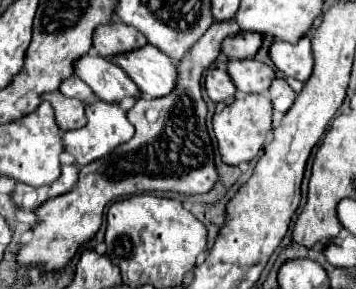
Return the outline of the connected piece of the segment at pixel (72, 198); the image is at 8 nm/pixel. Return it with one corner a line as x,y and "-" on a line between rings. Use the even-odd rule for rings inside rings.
234,19
224,21
224,23
214,23
194,43
194,47
186,53
186,57
180,63
176,63
178,81
176,81
176,87
172,89
172,93
168,93
166,97
156,97
156,99
140,97
134,103
134,107
128,111
128,119
136,127
134,137
130,141
118,145
118,149
114,149
114,153
108,153
104,159
84,165
80,169
78,185
70,193
64,193
62,197
54,197
54,199
46,201
46,205
40,205
34,211
38,217
38,223
32,227
32,241
24,243
16,255
16,263
20,267
36,265
42,269
42,273
62,269
74,257
78,247
96,235
96,231
102,225
104,207
120,197
128,197
128,195
136,195
136,193
152,193
152,191
178,191
178,193
194,195
194,193
208,193
212,189
218,175
216,175
216,167
214,167
212,143
210,143
210,137
206,131
206,103
200,95
200,77
210,67
210,63
218,57
220,43
224,41
224,37
234,35
238,31
240,29

